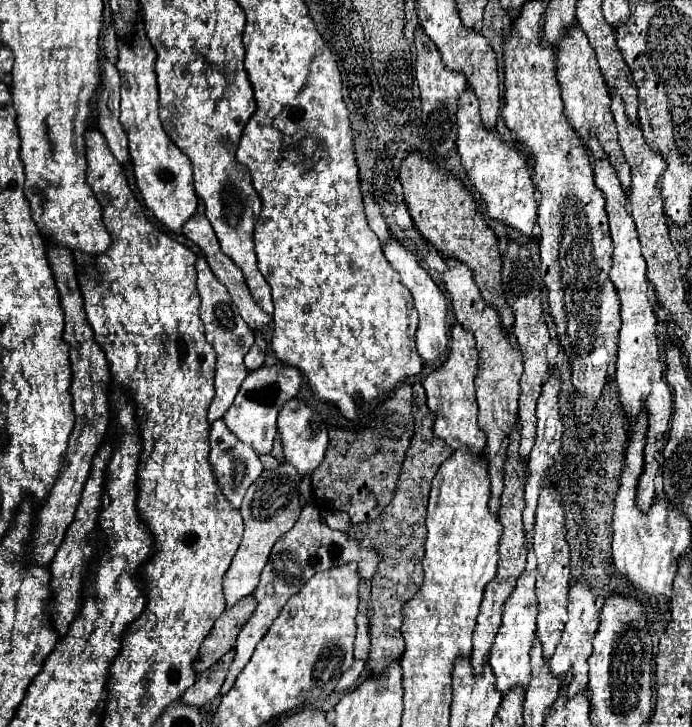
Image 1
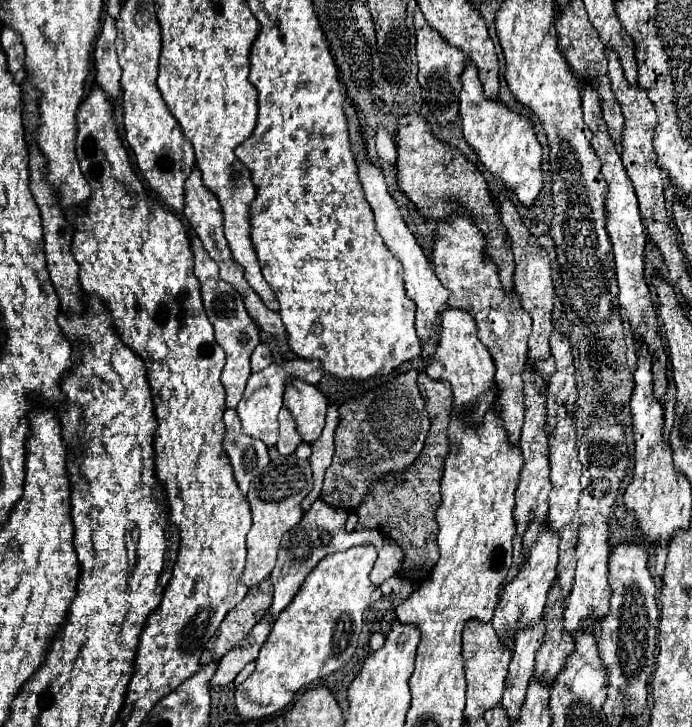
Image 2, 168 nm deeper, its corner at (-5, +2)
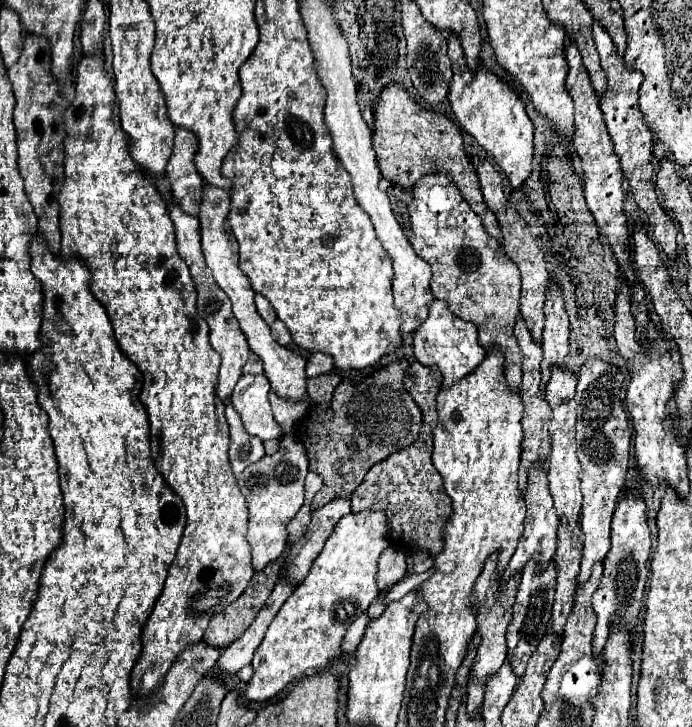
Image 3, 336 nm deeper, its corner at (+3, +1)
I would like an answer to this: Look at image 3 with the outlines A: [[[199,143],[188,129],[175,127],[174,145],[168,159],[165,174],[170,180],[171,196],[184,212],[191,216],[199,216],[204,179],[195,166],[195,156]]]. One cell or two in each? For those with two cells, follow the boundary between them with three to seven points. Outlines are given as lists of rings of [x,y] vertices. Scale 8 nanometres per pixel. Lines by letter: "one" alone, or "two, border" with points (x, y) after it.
A: one

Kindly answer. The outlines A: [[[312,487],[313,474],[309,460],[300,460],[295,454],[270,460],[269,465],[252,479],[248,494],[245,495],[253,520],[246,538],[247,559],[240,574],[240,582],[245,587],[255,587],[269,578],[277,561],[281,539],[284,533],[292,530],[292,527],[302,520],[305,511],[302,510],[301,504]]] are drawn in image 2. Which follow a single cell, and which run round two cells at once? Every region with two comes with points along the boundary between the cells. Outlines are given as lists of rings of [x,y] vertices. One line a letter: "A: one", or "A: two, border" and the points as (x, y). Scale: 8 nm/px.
A: one

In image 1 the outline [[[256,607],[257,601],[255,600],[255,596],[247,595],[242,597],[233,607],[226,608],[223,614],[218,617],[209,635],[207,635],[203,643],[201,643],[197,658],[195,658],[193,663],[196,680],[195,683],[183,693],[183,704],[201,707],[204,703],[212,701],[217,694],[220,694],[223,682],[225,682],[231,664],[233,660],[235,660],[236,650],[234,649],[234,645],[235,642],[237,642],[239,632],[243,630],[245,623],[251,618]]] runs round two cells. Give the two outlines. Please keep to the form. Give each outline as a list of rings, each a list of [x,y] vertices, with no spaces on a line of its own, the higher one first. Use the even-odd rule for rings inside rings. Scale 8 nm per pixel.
[[[247,595],[233,607],[226,608],[223,614],[218,617],[209,635],[201,643],[197,658],[193,663],[196,676],[210,669],[211,665],[234,648],[239,632],[243,630],[256,607],[255,596]]]
[[[230,649],[219,661],[211,665],[210,669],[196,676],[195,683],[183,693],[183,704],[201,707],[220,694],[223,682],[235,660],[235,654],[236,650]]]

